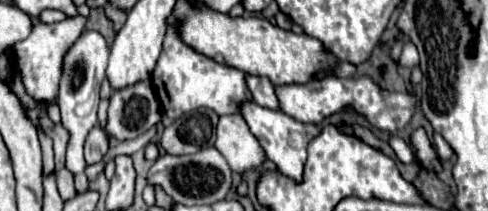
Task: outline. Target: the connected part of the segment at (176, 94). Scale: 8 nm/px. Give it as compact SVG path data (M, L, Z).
M180 23L170 25L166 39L164 39L164 49L160 53L160 59L154 67L152 73L152 83L156 89L156 95L160 99L160 105L164 113L170 119L178 119L180 115L194 111L198 107L208 107L214 109L218 115L230 115L238 113L238 107L244 99L250 99L250 91L244 81L244 73L214 61L212 57L206 57L186 45L180 37Z

